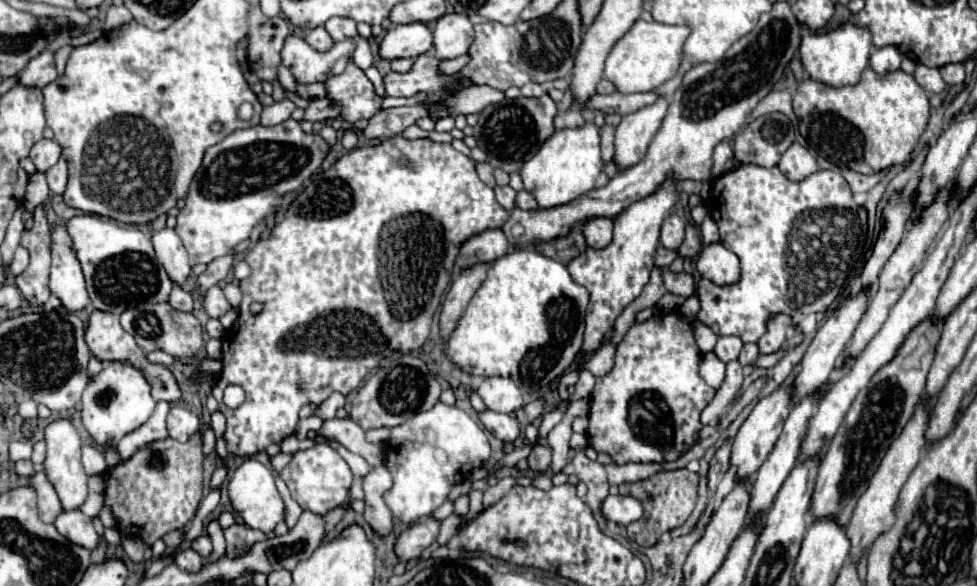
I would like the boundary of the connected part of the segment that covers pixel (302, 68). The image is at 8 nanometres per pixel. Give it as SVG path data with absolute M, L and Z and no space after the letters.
M291 35L285 39L281 59L297 81L315 83L341 73L353 55L353 49L353 39L347 39L343 43L335 43L329 51L313 51L305 39Z

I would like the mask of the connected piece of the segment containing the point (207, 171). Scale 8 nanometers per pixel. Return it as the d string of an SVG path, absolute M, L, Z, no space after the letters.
M287 119L285 123L279 123L273 127L255 125L249 129L237 129L231 135L227 135L219 145L209 147L199 171L195 173L191 181L191 187L185 199L187 203L177 215L177 225L175 225L175 231L183 239L183 245L189 253L189 265L211 263L213 259L233 249L239 241L247 239L251 229L261 219L265 219L271 211L279 209L279 203L287 191L299 189L301 183L311 177L311 173L323 163L327 153L329 153L329 147L321 139L321 135L303 133L299 121L295 119Z

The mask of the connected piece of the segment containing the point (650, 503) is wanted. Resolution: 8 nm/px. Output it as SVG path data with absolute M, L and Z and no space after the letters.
M675 469L675 471L659 471L643 481L637 481L637 483L619 485L619 493L637 497L645 507L643 517L639 521L633 521L631 525L627 525L627 535L633 541L637 541L641 547L653 547L663 533L669 533L671 529L683 525L685 519L695 509L697 483L699 483L697 473L691 473L687 469Z

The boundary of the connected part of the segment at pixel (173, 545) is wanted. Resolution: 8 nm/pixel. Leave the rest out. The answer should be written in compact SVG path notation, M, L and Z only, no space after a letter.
M177 529L177 531L169 531L169 533L163 537L163 541L165 541L167 549L169 549L169 551L173 551L173 553L177 553L177 551L179 551L179 547L181 547L183 539L185 539L185 533L183 533L181 529Z

